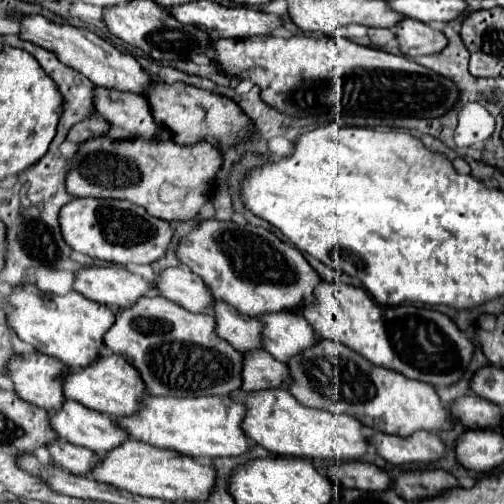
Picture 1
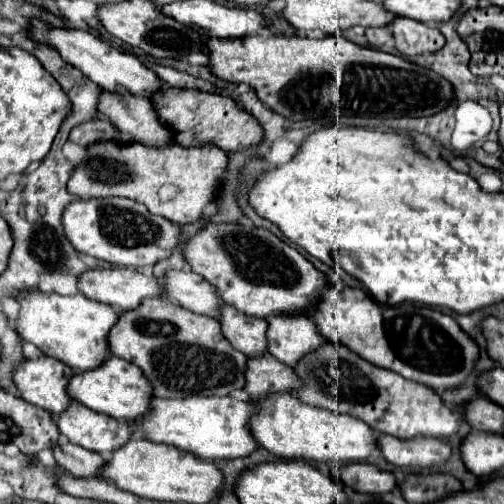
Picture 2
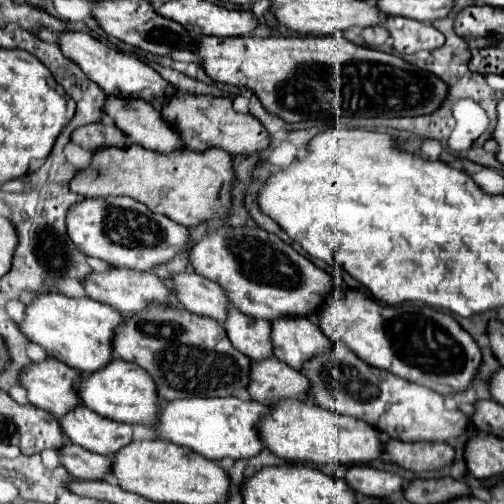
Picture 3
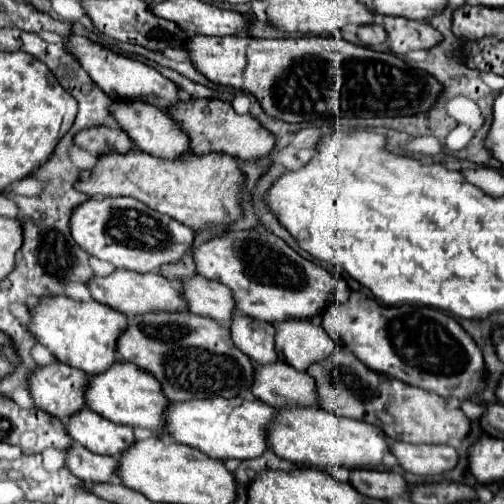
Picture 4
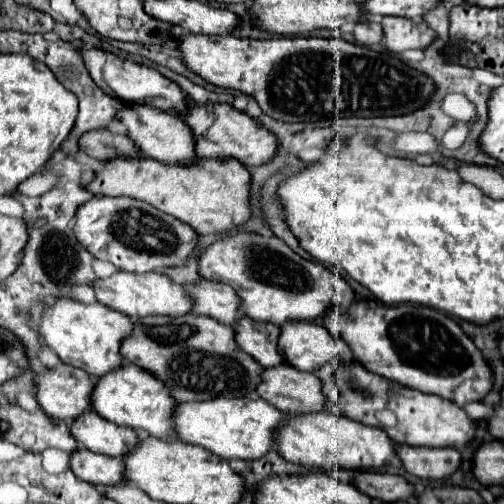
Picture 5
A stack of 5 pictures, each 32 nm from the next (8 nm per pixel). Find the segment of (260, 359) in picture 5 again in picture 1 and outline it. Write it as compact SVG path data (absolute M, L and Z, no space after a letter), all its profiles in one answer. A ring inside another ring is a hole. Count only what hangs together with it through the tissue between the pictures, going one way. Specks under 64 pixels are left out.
M214 302L212 304L214 320L216 320L216 334L232 344L238 352L248 352L254 348L260 348L262 338L262 324L252 318L244 316L242 312L236 312L230 304Z

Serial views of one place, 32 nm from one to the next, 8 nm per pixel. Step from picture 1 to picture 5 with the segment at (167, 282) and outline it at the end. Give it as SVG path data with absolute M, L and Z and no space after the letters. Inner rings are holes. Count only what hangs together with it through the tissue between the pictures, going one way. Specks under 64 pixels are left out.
M198 278L188 292L192 300L196 300L196 308L192 308L194 314L210 316L226 326L234 326L240 318L240 298L230 286Z

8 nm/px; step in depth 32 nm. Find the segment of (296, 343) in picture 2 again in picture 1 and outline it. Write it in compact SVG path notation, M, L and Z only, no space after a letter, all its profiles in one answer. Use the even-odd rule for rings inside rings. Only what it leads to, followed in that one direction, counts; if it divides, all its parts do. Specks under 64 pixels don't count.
M276 312L276 316L258 316L258 320L264 324L264 350L280 362L288 362L318 340L298 312Z

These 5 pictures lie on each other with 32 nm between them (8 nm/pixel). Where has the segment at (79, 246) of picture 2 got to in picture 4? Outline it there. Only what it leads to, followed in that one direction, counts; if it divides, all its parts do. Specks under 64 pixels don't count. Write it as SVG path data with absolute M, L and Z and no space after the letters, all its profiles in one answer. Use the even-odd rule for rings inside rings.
M88 198L72 210L72 238L84 252L134 272L156 272L162 264L180 260L194 244L194 232L134 198Z

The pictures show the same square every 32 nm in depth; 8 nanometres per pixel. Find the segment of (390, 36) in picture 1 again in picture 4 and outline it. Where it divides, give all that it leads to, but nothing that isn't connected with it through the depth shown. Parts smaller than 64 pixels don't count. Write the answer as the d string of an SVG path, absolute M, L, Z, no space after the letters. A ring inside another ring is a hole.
M368 24L358 28L358 38L362 40L364 46L380 46L386 42L388 34L384 32L382 24Z

